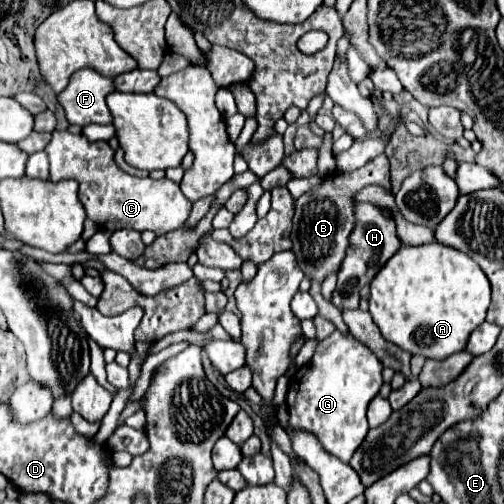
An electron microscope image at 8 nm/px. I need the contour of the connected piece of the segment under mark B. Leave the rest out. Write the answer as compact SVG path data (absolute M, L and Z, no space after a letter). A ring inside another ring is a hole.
M378 155L362 169L352 173L334 173L328 175L318 187L304 193L296 201L296 211L292 217L292 243L294 253L298 257L300 269L306 277L324 281L324 277L332 271L338 271L338 265L344 259L348 247L348 235L354 229L354 199L352 195L366 185L382 185L390 189L390 165L384 155Z

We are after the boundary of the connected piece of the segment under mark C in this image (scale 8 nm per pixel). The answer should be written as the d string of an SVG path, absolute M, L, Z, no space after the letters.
M54 131L52 141L44 151L50 159L50 179L78 181L78 197L84 203L86 215L102 229L148 229L156 235L166 235L174 229L180 229L190 215L192 203L186 201L178 183L170 179L140 179L124 173L114 163L114 149L106 141L88 141L82 133L74 135L70 131Z

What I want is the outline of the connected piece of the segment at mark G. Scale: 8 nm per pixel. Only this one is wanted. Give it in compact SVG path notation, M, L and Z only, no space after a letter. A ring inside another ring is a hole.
M336 329L320 341L314 357L290 377L286 395L290 429L314 433L330 455L348 463L368 433L366 405L370 405L382 387L382 369L382 361L362 341Z

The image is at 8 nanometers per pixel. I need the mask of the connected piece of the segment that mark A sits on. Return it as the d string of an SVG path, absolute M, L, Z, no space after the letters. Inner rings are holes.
M428 243L420 247L402 245L398 253L378 271L370 283L370 313L380 327L384 339L410 351L412 355L422 355L426 359L446 359L462 349L466 349L470 333L484 323L490 305L490 283L484 271L466 257L466 253L444 247L442 243Z

